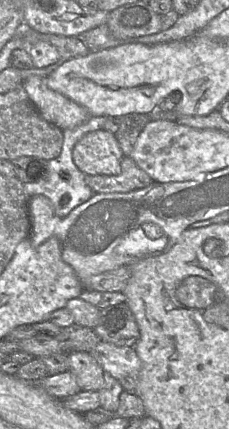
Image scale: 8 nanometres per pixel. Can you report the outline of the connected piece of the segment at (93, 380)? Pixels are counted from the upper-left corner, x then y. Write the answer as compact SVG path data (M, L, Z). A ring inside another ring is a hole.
M89 352L68 354L69 371L75 376L80 391L99 391L104 384L104 371L97 360Z

